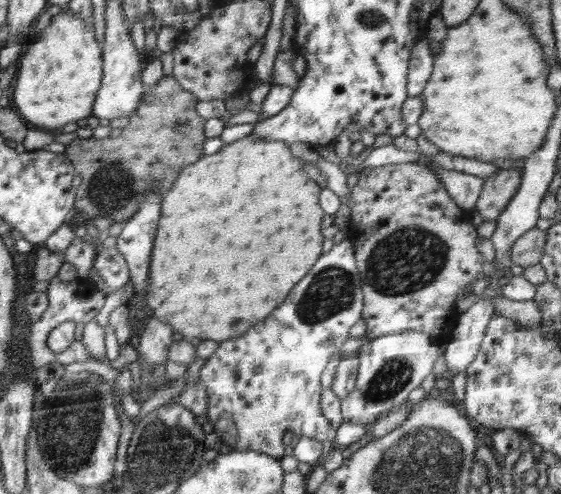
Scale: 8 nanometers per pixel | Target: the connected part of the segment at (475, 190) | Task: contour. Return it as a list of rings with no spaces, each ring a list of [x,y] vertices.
[[[425,156],[418,159],[417,163],[425,164],[435,170],[443,185],[446,186],[447,193],[454,198],[458,206],[461,209],[473,211],[473,207],[475,207],[483,188],[484,178],[447,170],[434,161],[426,159]]]

